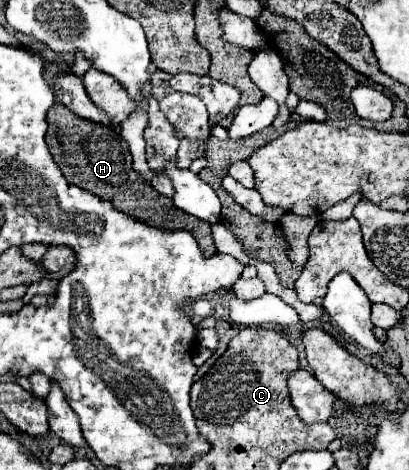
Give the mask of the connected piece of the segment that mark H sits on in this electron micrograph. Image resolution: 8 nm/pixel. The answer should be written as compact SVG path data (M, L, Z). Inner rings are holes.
M54 103L48 109L46 119L48 119L48 131L46 131L48 149L54 157L54 161L60 165L60 171L64 173L64 177L70 183L74 183L86 191L92 191L94 195L100 195L102 199L110 199L118 211L128 213L136 219L142 219L150 225L154 223L156 227L188 229L198 239L206 257L216 253L210 223L174 207L172 199L160 195L154 187L150 187L144 181L144 177L140 173L134 171L132 155L130 155L128 143L118 133L120 129L104 127L102 123L92 123L88 119L84 121L76 113L68 111L68 107L64 107L62 103Z

